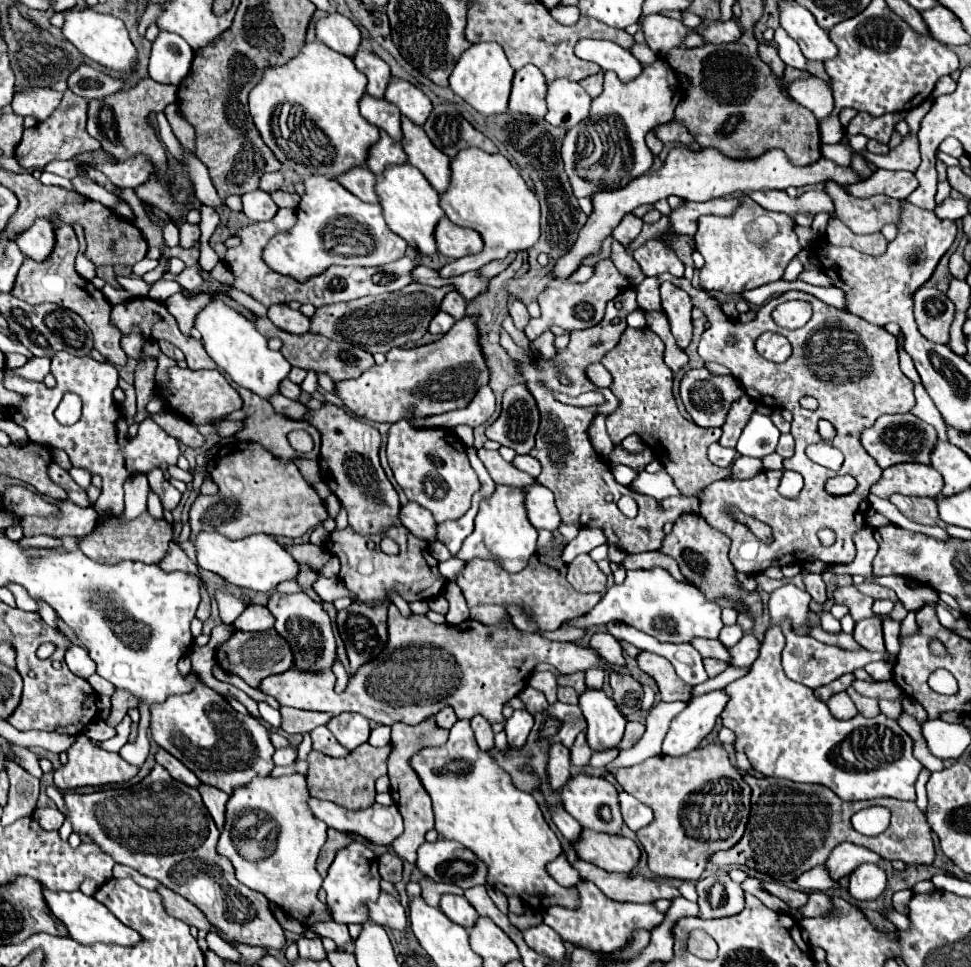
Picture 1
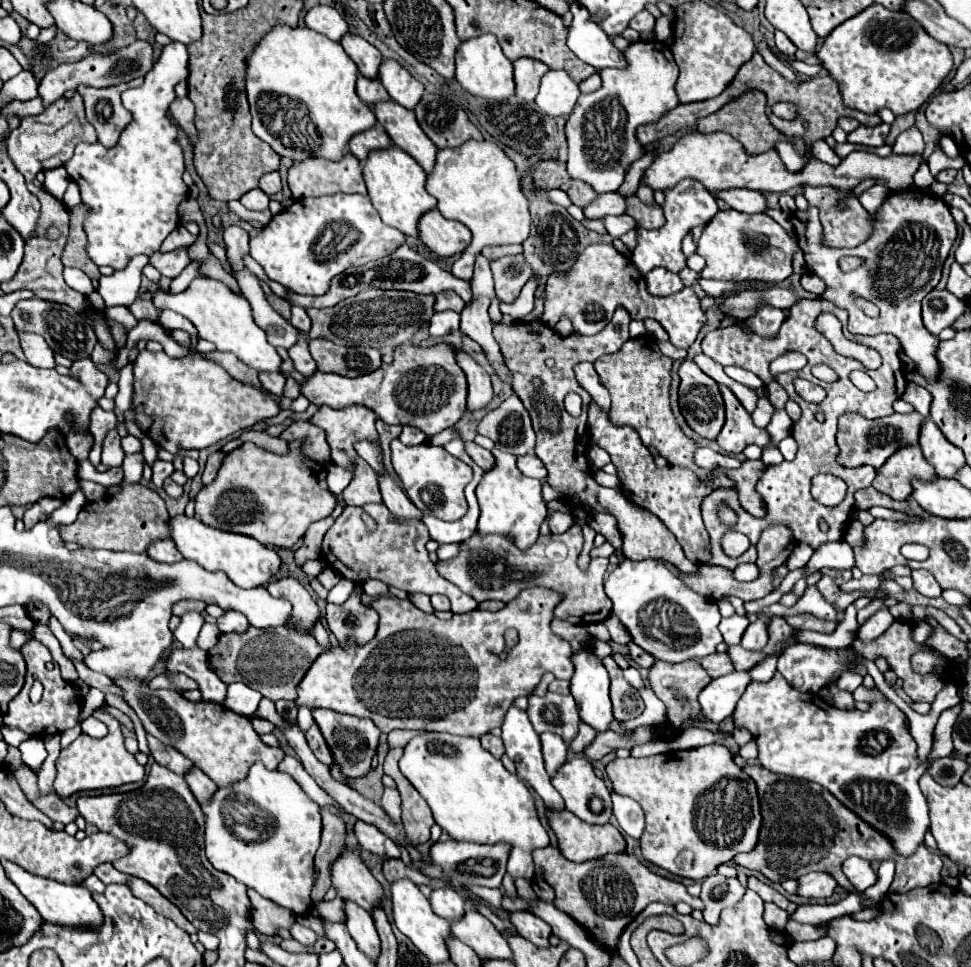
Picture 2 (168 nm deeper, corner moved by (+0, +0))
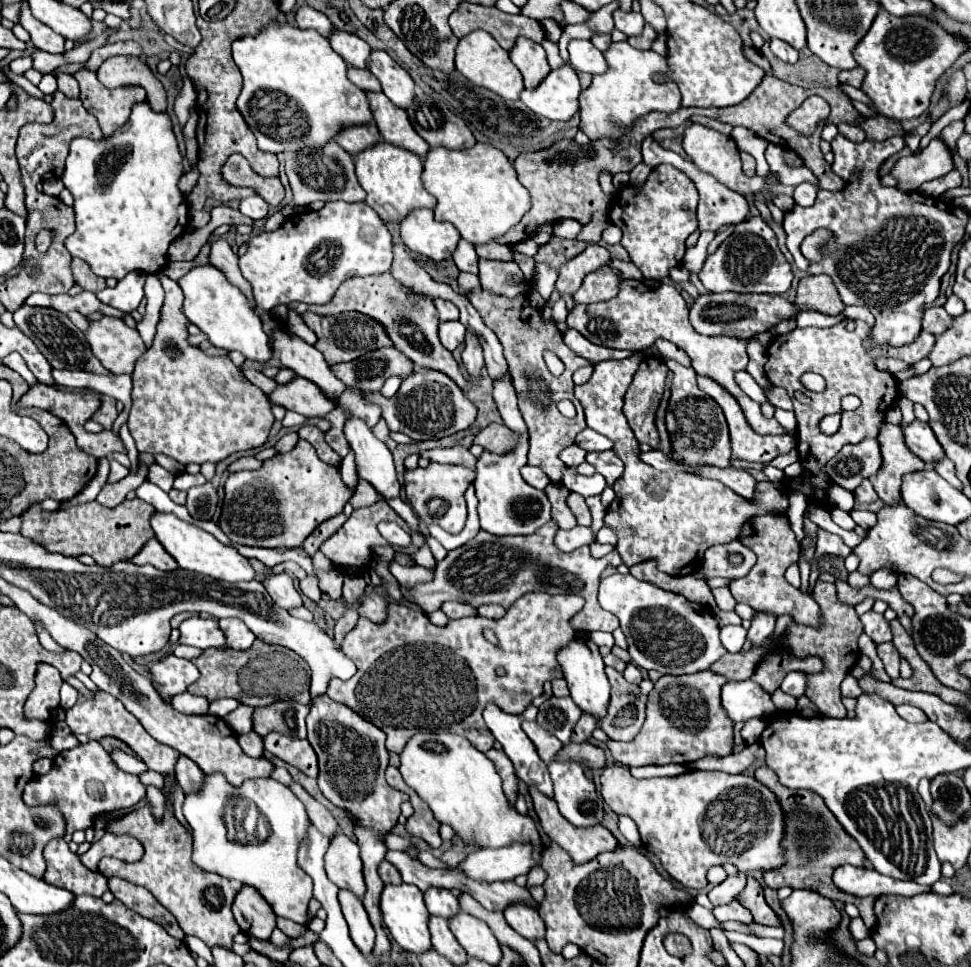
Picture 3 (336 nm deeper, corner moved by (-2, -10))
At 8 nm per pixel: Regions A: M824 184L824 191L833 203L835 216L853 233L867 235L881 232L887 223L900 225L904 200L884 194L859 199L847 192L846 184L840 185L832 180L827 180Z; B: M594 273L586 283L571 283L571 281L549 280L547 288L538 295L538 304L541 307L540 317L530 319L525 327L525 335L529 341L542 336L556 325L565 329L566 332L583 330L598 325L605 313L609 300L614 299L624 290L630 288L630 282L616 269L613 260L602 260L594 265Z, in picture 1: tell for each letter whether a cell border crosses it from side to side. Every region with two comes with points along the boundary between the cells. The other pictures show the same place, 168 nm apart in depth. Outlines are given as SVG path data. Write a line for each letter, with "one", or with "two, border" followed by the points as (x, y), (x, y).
A: one
B: one

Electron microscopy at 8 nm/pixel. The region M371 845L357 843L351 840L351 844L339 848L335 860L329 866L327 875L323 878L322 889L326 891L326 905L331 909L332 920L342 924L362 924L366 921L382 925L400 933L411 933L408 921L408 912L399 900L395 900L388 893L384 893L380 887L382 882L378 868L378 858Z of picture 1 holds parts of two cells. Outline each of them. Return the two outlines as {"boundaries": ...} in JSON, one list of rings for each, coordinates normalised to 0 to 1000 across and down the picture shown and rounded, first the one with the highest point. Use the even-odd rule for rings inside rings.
{"boundaries":[[[[368,872],[349,877],[345,889],[339,896],[337,905],[333,908],[332,919],[336,921],[336,936],[341,940],[342,951],[352,956],[373,956],[381,951],[380,933],[388,933],[393,921],[392,904],[389,898],[389,887],[382,874]]],[[[392,921],[390,931],[380,933],[379,938],[383,953],[415,966],[423,965],[420,943],[412,932],[407,931],[402,925]]]]}

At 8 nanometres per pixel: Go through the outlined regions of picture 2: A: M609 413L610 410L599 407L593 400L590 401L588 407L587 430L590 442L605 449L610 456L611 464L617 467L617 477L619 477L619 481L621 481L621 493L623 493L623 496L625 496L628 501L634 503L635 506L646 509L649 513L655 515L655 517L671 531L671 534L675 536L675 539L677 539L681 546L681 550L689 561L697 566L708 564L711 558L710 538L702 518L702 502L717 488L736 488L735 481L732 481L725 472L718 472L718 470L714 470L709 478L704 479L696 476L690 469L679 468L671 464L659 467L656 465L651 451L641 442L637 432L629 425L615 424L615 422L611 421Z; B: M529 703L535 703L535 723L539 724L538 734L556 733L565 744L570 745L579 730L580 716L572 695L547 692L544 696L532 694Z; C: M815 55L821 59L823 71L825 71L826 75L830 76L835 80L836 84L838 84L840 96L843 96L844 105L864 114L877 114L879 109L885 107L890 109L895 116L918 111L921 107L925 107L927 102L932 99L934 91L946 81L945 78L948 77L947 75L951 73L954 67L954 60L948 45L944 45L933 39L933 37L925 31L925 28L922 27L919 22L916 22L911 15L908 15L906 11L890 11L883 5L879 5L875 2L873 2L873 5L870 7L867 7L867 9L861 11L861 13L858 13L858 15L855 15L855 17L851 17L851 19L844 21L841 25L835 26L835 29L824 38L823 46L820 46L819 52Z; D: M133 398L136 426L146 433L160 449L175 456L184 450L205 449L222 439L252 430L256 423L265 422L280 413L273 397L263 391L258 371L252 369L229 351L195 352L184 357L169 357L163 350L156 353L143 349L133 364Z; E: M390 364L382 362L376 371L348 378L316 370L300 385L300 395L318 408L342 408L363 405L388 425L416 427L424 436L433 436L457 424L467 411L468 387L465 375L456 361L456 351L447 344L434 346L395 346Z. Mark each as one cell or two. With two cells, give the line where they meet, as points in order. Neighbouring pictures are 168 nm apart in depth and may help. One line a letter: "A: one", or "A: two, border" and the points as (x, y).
A: one
B: one
C: one
D: two, border (200, 354), (218, 362), (238, 380), (248, 382), (262, 389)
E: one

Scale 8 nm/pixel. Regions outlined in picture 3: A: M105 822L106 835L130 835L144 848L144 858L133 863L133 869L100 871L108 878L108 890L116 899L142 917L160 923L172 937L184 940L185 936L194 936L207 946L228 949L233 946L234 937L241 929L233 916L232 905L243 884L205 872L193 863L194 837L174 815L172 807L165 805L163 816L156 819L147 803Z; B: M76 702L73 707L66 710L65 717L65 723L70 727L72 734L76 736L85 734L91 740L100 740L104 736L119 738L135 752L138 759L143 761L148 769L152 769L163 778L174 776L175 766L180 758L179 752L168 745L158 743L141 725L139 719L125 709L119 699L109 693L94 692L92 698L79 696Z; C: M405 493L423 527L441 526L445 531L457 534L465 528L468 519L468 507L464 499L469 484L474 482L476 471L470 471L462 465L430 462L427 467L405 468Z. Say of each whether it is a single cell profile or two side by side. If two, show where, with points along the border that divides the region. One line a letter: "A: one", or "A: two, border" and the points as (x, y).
A: two, border (108, 878), (116, 876), (146, 888), (171, 913), (186, 935)
B: one
C: one

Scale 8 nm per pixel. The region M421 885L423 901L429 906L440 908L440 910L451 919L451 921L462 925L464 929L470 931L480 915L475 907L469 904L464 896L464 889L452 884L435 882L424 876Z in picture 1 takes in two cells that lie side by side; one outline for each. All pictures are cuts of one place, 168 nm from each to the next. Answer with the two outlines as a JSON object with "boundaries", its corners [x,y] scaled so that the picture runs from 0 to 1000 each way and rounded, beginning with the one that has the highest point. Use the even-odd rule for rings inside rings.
{"boundaries":[[[[439,906],[433,910],[434,911],[430,911],[432,915],[434,915],[433,927],[442,937],[453,939],[454,927],[456,925],[472,925],[478,927],[478,919],[475,919],[473,916],[448,912]]],[[[456,925],[454,927],[453,941],[464,950],[464,952],[476,957],[484,963],[494,946],[489,938],[483,935],[479,927],[472,925]]]]}

